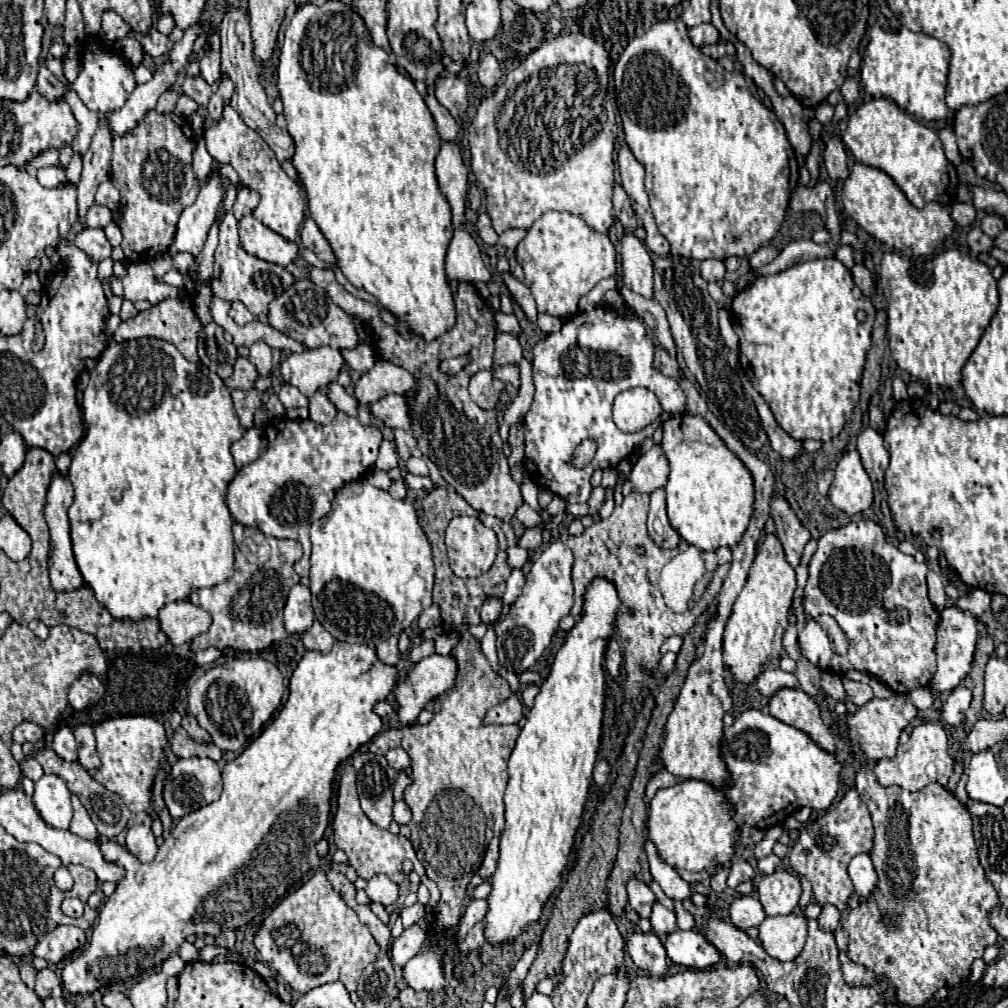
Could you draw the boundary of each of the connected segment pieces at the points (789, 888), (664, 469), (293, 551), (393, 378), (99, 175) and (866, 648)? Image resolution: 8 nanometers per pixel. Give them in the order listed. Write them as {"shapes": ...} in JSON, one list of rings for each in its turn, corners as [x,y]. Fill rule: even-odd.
{"shapes":[[[[777,870],[761,878],[757,892],[767,916],[787,916],[797,908],[801,882],[795,874],[789,874],[787,870]]],[[[653,446],[647,450],[631,470],[631,484],[633,490],[641,494],[651,494],[657,488],[663,488],[669,476],[669,460],[665,458],[661,446]]],[[[233,524],[235,536],[235,572],[225,582],[199,588],[189,594],[189,600],[211,614],[211,626],[207,632],[199,634],[191,642],[191,650],[213,648],[233,648],[241,652],[261,652],[273,642],[287,638],[283,628],[283,608],[289,588],[299,582],[293,564],[301,558],[303,550],[297,540],[277,540],[263,536],[257,528],[243,524]]],[[[377,360],[375,366],[357,380],[353,396],[359,404],[369,406],[387,394],[407,394],[413,386],[415,380],[407,370],[387,360]]],[[[107,114],[99,118],[99,128],[93,136],[93,142],[83,156],[83,172],[81,182],[77,184],[77,198],[79,198],[79,216],[85,216],[89,206],[95,202],[97,186],[109,180],[111,170],[111,150],[113,150],[113,136],[109,130]]],[[[857,520],[847,526],[833,528],[819,538],[819,546],[809,562],[809,578],[803,592],[803,608],[807,614],[805,626],[799,634],[799,650],[801,654],[825,672],[843,672],[859,670],[875,676],[879,682],[889,686],[893,692],[907,694],[919,686],[929,686],[935,670],[935,628],[939,622],[939,612],[931,604],[927,596],[925,584],[927,564],[915,562],[913,556],[901,554],[897,546],[889,544],[883,528],[873,520]],[[829,614],[837,620],[841,630],[849,638],[849,652],[845,656],[837,656],[831,650],[831,642],[827,632],[815,622],[815,616]]]]}

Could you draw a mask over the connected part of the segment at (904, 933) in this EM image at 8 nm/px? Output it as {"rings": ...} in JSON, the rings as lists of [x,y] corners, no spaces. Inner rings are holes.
{"rings":[[[867,764],[857,768],[855,782],[875,826],[871,860],[879,874],[879,886],[877,894],[873,894],[869,902],[863,902],[851,910],[843,922],[843,928],[849,934],[847,956],[851,962],[873,970],[877,976],[883,976],[883,990],[887,986],[895,986],[901,1004],[921,1006],[933,998],[939,988],[955,986],[957,982],[967,980],[973,960],[981,958],[983,950],[997,942],[997,932],[987,920],[989,910],[997,906],[997,892],[993,886],[989,886],[989,880],[981,870],[967,808],[939,782],[933,782],[913,794],[899,786],[885,788],[877,782],[871,766]],[[885,910],[893,910],[893,914],[897,914],[897,926],[885,926],[881,922],[881,914],[885,914]]]}

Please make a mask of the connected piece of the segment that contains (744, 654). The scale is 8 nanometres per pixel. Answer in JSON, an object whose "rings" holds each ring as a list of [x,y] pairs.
{"rings":[[[767,534],[749,570],[745,588],[741,590],[733,614],[723,634],[723,660],[733,678],[741,684],[753,684],[757,674],[765,670],[769,656],[783,656],[781,636],[787,622],[787,610],[795,592],[795,570],[787,562],[783,546],[775,534]]]}

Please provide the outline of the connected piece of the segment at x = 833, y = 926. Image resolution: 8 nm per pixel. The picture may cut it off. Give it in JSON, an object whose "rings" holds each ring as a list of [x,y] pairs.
{"rings":[[[831,904],[823,906],[823,910],[821,910],[819,918],[817,918],[819,928],[823,932],[835,932],[839,928],[839,920],[841,920],[841,912],[835,906],[831,906]]]}

